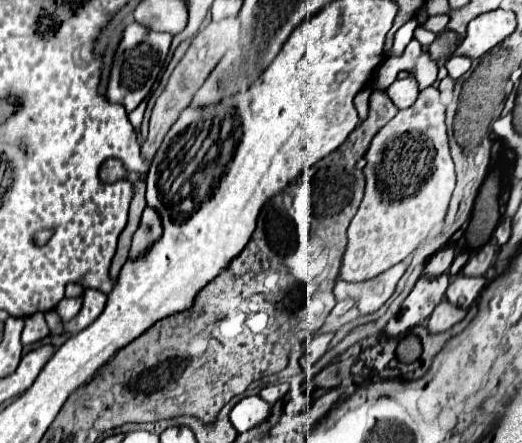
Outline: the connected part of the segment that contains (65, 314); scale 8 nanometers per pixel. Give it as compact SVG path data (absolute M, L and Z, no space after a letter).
M77 297L77 299L61 299L61 303L55 307L55 311L61 315L61 319L63 321L69 321L69 319L73 319L77 313L79 313L79 309L81 309L81 303L83 303L83 297Z

